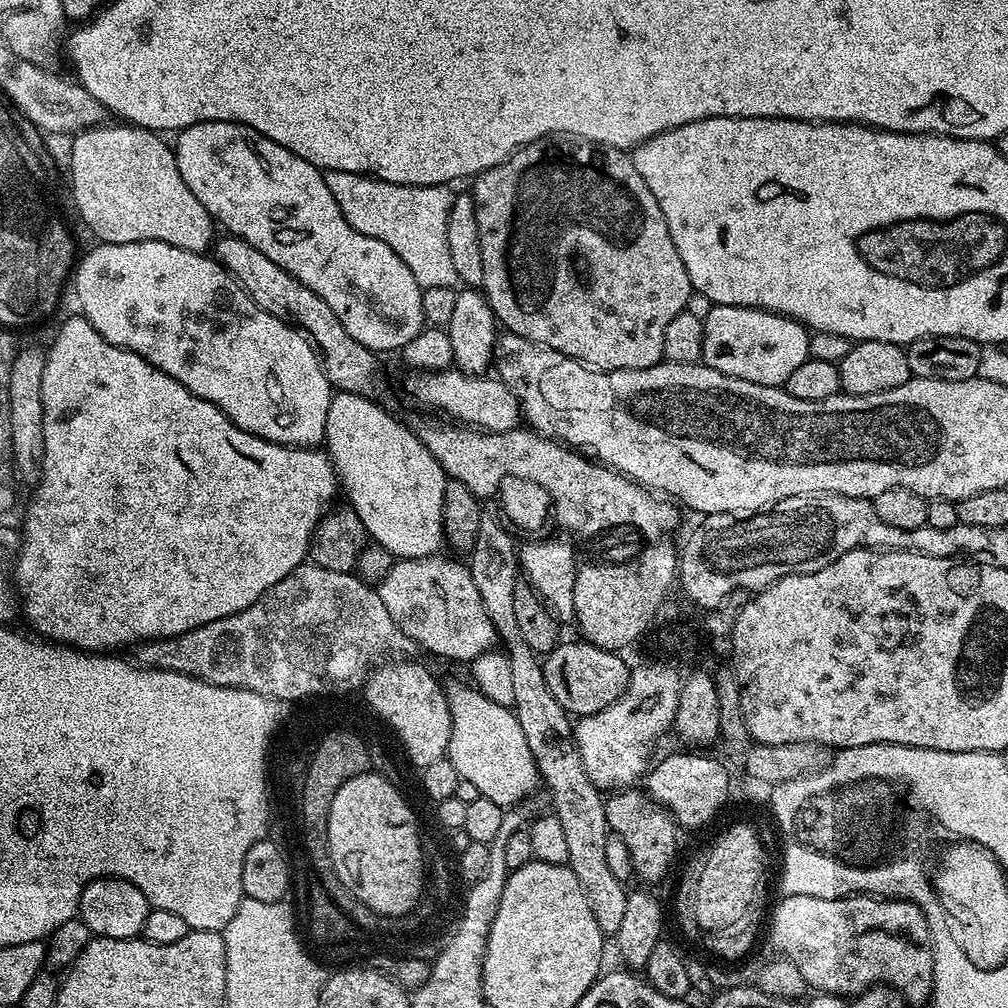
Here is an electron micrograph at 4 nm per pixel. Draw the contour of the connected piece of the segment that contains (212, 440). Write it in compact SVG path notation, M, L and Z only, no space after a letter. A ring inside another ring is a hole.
M75 315L61 326L44 357L42 410L46 450L42 458L42 478L34 485L33 492L36 493L24 516L20 551L14 561L14 587L22 605L22 616L32 623L34 631L41 632L36 634L45 641L82 652L104 654L109 650L120 650L116 648L124 648L127 644L136 646L150 640L169 640L198 626L206 626L206 622L246 610L246 606L258 602L270 586L282 582L286 574L305 563L313 532L326 509L335 501L332 499L336 492L338 496L338 477L327 451L275 444L234 426L217 404L198 398L186 390L182 382L170 378L170 374L158 370L129 348L106 342L89 320L83 315Z

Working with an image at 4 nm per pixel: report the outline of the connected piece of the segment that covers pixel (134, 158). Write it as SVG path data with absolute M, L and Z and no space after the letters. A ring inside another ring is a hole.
M127 122L116 124L86 128L71 137L72 161L68 168L72 171L72 198L76 202L76 212L81 222L97 236L95 239L101 244L153 240L178 246L182 250L207 253L214 244L214 221L206 206L194 198L190 186L182 182L173 145L169 141L167 144L163 135L146 128L137 128Z

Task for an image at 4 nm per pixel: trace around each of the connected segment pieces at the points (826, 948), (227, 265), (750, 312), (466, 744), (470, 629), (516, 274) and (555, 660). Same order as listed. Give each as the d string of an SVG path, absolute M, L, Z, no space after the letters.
M806 894L797 896L781 895L780 901L776 904L776 909L772 912L772 940L780 947L779 955L785 960L794 962L798 970L802 973L802 978L806 978L809 989L817 993L828 993L830 995L842 996L845 998L855 998L861 996L866 990L870 990L879 984L887 984L889 988L898 990L901 996L909 1005L927 1005L932 998L932 983L937 976L936 953L932 950L932 939L926 918L918 906L914 906L908 900L894 900L891 898L881 898L879 896L843 896L837 900L830 898L810 898Z
M221 235L214 244L214 256L224 265L224 269L240 283L242 290L254 298L254 302L266 314L274 314L274 318L286 320L293 328L304 333L304 337L316 349L316 357L320 359L326 378L332 383L333 389L342 392L356 392L359 396L375 397L376 375L380 372L377 353L366 346L354 342L350 334L346 334L342 322L334 318L334 310L310 290L310 286L302 286L294 274L282 270L278 262L270 262L262 250L254 250L250 242L237 236Z
M718 304L712 307L704 321L704 337L702 338L702 360L708 367L718 370L727 376L736 376L739 380L754 382L758 386L779 388L802 366L802 362L810 359L808 354L809 329L799 320L791 320L789 316L780 316L777 312L765 312L762 308L743 308L733 304Z
M452 680L443 685L448 703L448 755L447 760L458 770L460 779L478 786L481 796L505 806L516 806L536 788L538 773L534 754L522 734L515 711L481 694L471 683Z
M437 554L397 559L378 582L382 606L386 606L390 618L412 639L413 645L421 644L426 651L444 660L471 662L497 647L496 627L482 606L478 586L474 586L467 563L460 561L459 564L442 557Z
M545 138L535 140L529 144L523 144L513 156L506 158L498 166L487 168L486 171L481 172L479 176L471 181L471 184L472 189L470 189L470 195L476 207L476 213L478 214L478 238L482 242L482 278L484 279L482 291L485 298L488 299L488 304L492 308L492 313L495 314L497 321L503 327L505 324L508 327L505 329L511 335L521 336L530 342L541 344L544 348L559 352L561 356L569 356L572 360L579 360L580 363L588 365L589 368L601 372L649 368L664 360L666 326L670 326L670 321L674 318L674 314L684 311L686 302L694 289L690 282L690 274L686 274L686 266L682 266L682 257L678 254L678 246L674 246L674 238L670 238L670 226L666 226L666 218L662 214L662 206L658 206L658 198L654 198L654 194L650 194L650 186L646 186L646 178L642 178L642 174L638 174L638 170L634 170L634 162L627 151L619 148L606 148L591 142L577 142L572 138Z
M585 640L578 642L562 642L555 646L543 661L542 667L546 686L550 686L550 694L558 698L558 702L573 717L598 714L610 707L625 690L631 676L631 669L619 653L595 647Z

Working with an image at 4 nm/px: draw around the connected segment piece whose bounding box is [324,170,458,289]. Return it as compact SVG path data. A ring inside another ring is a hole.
M346 170L324 172L324 181L330 186L330 194L334 194L334 202L338 202L346 222L350 222L354 230L370 234L370 238L378 238L378 242L386 242L386 246L406 262L420 288L457 287L458 278L446 243L446 218L454 195L449 185L402 186Z

